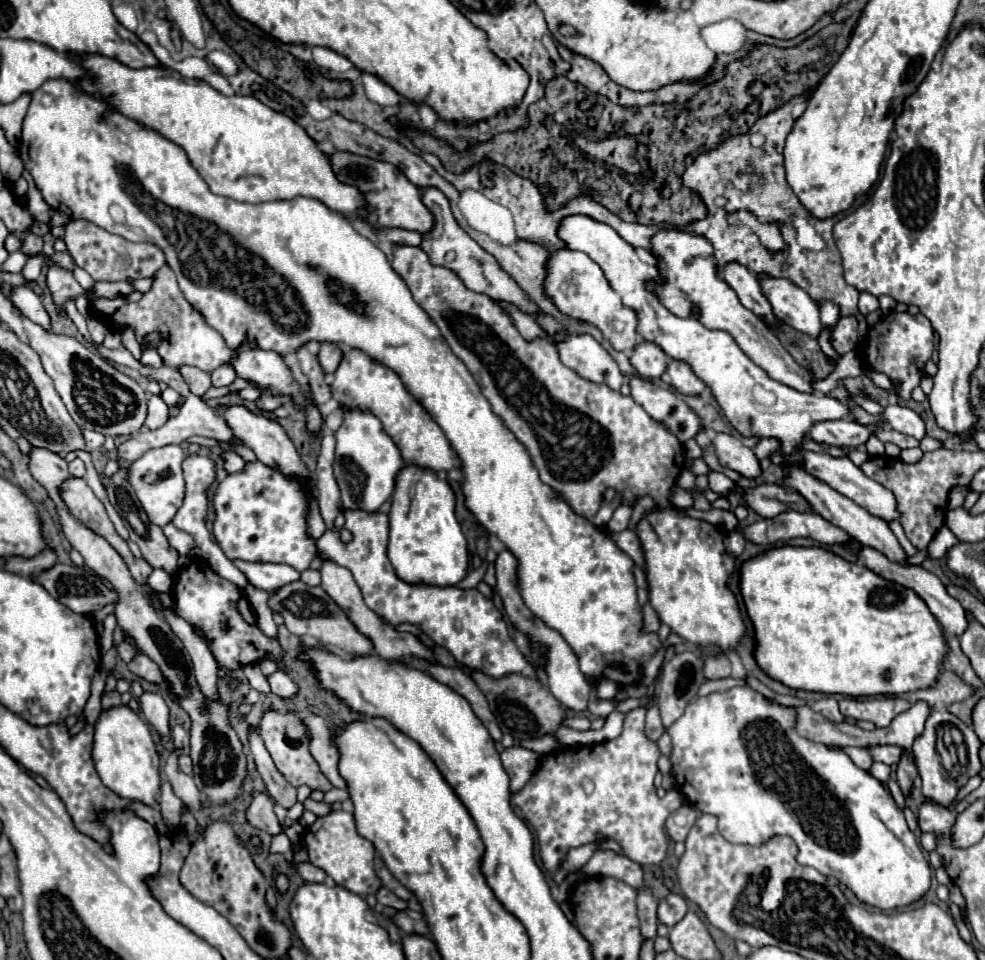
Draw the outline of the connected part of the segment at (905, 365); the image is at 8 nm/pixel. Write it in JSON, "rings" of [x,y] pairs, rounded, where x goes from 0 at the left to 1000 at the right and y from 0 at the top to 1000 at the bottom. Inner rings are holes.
{"rings":[[[911,325],[907,327],[907,331],[909,335],[901,338],[901,342],[898,342],[898,335],[882,342],[880,360],[878,360],[878,373],[880,373],[878,379],[886,385],[898,388],[905,396],[915,398],[915,404],[911,406],[911,410],[915,415],[925,415],[925,406],[933,402],[939,377],[945,373],[945,367],[947,367],[947,358],[945,358],[947,342],[937,327],[925,329],[923,325],[915,325],[915,327]]]}

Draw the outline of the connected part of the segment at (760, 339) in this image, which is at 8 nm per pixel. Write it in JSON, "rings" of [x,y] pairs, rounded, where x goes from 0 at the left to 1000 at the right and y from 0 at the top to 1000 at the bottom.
{"rings":[[[671,240],[663,246],[663,260],[667,263],[667,271],[671,275],[671,288],[675,290],[673,298],[659,294],[659,302],[667,304],[675,321],[679,321],[685,329],[699,329],[702,319],[712,321],[712,338],[718,342],[736,344],[744,350],[748,360],[771,379],[785,396],[807,404],[811,408],[827,408],[825,398],[827,392],[823,385],[813,381],[793,358],[793,354],[777,340],[773,331],[760,325],[750,313],[748,306],[728,288],[728,277],[724,271],[724,256],[714,246],[704,246],[689,240]]]}

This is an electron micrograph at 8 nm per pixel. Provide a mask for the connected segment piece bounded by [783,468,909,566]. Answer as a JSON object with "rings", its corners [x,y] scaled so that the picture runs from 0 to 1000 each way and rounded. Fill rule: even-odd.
{"rings":[[[797,488],[797,494],[799,494],[799,498],[795,500],[795,504],[799,504],[799,506],[807,508],[809,513],[813,513],[813,515],[819,519],[819,523],[823,525],[823,529],[825,529],[829,535],[834,535],[840,544],[844,544],[844,546],[852,548],[854,552],[862,554],[862,558],[864,558],[864,560],[870,560],[876,569],[884,569],[884,571],[892,573],[892,575],[898,577],[905,585],[915,588],[915,590],[923,590],[923,577],[915,571],[913,563],[909,560],[909,556],[905,554],[905,550],[903,550],[903,546],[901,546],[898,542],[888,540],[888,538],[882,538],[882,533],[878,533],[874,527],[866,525],[862,519],[858,519],[858,517],[854,517],[852,513],[844,510],[840,504],[834,504],[834,500],[821,496],[821,494],[819,494],[817,490],[813,490],[813,488]]]}

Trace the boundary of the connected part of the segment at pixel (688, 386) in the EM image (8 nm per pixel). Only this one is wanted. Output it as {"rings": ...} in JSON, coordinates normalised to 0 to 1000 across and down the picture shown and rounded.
{"rings":[[[683,375],[679,381],[677,381],[677,390],[681,392],[683,396],[683,404],[689,408],[689,410],[695,410],[695,413],[710,413],[716,404],[714,396],[710,396],[704,385],[699,383],[699,379],[691,379],[689,375]]]}

